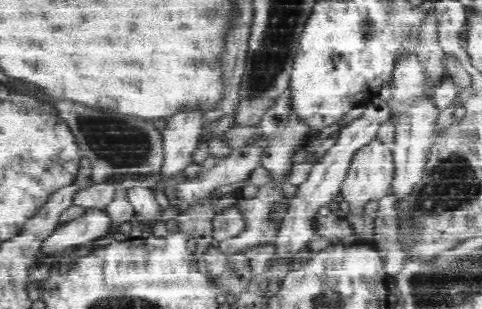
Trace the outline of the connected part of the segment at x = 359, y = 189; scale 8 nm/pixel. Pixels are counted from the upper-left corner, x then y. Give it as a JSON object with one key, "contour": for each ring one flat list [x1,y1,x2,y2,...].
{"contour":[[372,137,365,145,357,148,352,155,345,176,340,187,342,198,350,207,350,216,366,216,364,207,370,200,380,200,390,194,390,181,394,174,391,144,382,142,380,138]]}

